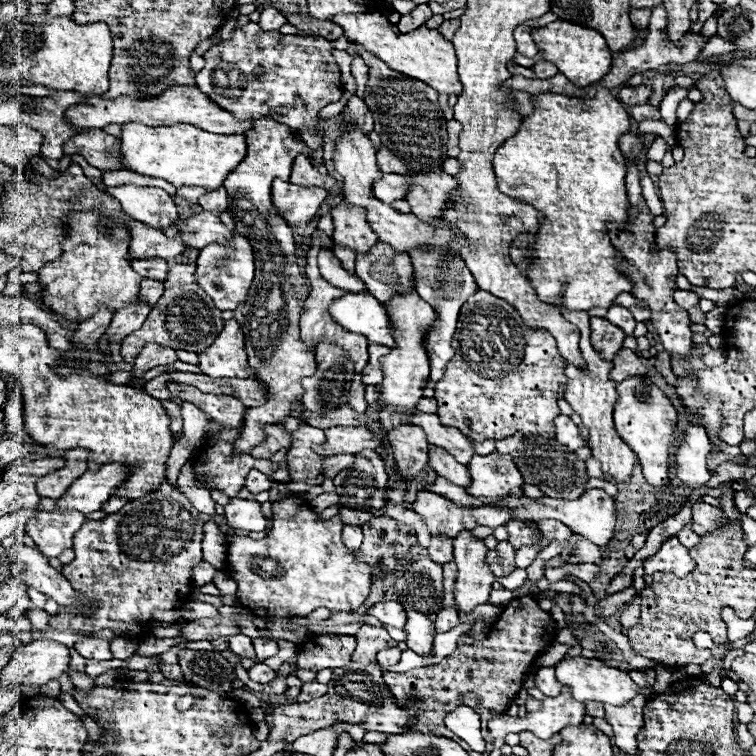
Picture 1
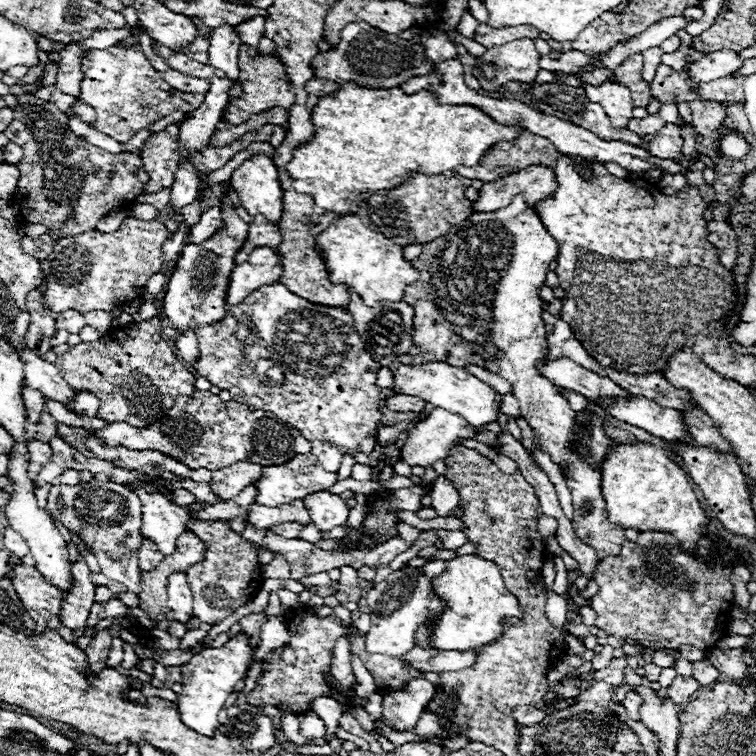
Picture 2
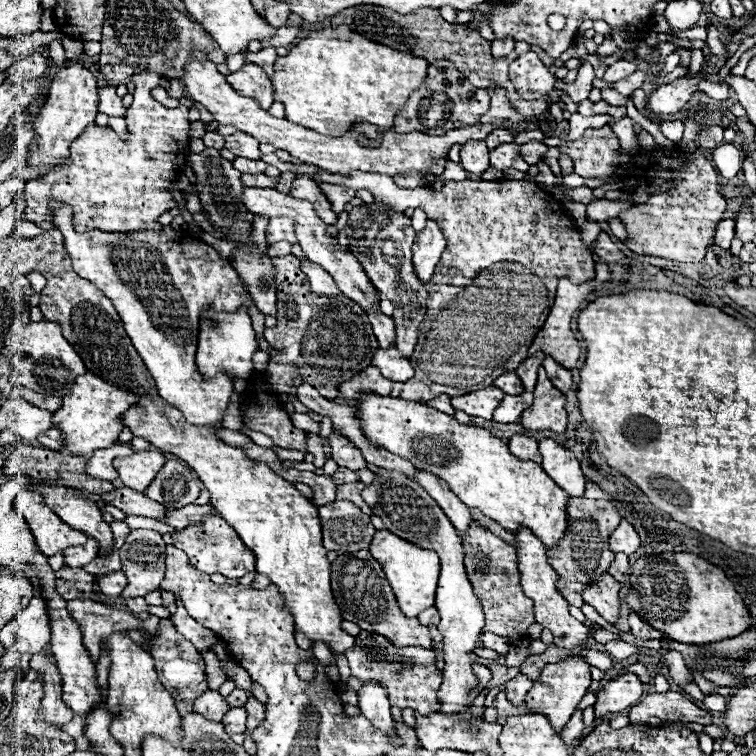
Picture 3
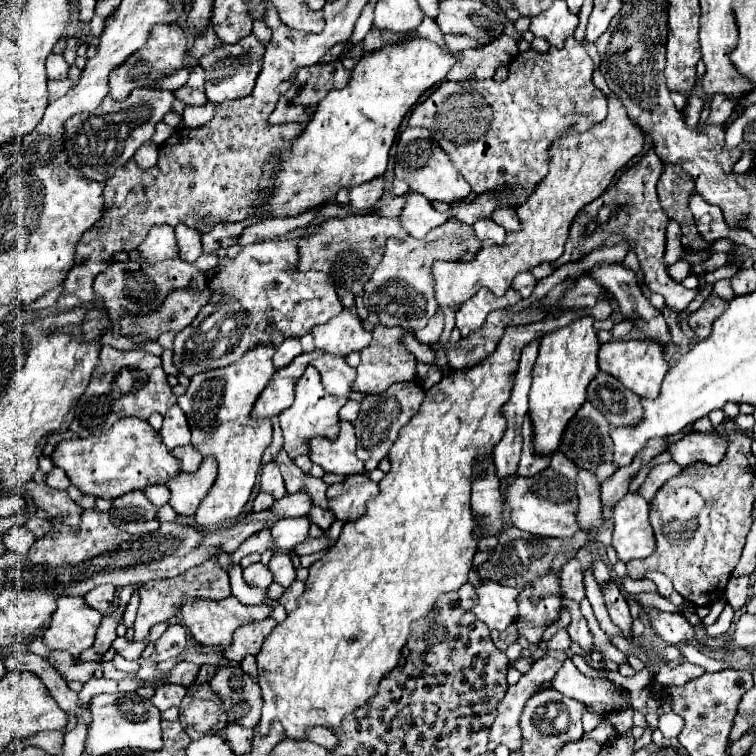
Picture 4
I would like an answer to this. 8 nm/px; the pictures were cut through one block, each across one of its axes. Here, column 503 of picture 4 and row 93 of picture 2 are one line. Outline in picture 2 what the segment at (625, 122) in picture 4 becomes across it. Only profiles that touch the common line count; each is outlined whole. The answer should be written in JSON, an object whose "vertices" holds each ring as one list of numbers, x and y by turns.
{"vertices":[[242,44,240,54,238,54,238,62,240,62,240,82,244,84,244,94,240,98,229,101,222,112,222,121,238,125,250,119,253,114,260,114,264,110,270,110,270,108,276,108,276,106,280,106,280,108,292,106,296,94,290,88,288,74,284,70,284,64,282,64,278,54,272,54,272,56,258,54,254,58,250,58,248,46]]}

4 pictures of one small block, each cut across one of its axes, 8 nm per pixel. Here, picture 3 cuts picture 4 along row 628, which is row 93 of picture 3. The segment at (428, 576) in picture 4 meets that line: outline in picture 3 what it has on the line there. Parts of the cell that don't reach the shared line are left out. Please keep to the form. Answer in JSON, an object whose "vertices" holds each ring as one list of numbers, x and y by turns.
{"vertices":[[326,26,274,62,274,100,286,106,286,120,320,134,340,136,358,120,390,130,396,112,424,82,426,68,426,60,356,36,350,28]]}

